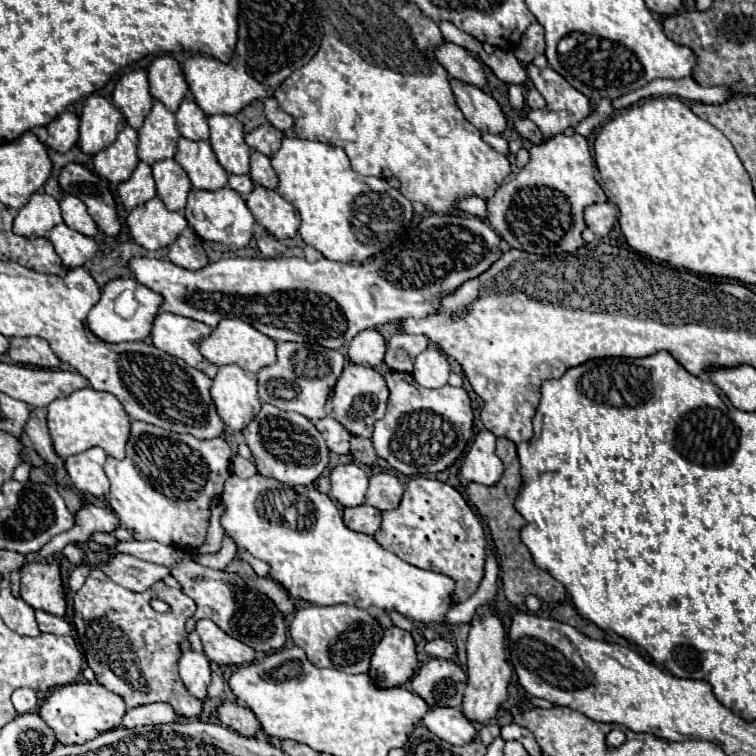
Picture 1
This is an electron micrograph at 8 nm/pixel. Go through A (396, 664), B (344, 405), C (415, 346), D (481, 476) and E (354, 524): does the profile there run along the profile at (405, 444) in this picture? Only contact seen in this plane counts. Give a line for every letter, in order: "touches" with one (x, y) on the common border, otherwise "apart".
A: apart
B: touches (386, 402)
C: touches (396, 371)
D: touches (471, 440)
E: apart

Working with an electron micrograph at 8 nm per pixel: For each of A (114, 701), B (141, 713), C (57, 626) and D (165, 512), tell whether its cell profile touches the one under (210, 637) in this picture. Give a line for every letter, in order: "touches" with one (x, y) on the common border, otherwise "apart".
A: apart
B: apart
C: apart
D: apart

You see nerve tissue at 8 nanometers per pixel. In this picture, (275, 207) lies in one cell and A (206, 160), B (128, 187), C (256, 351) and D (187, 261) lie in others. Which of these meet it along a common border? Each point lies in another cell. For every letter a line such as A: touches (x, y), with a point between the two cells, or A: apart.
A: apart
B: apart
C: apart
D: apart

